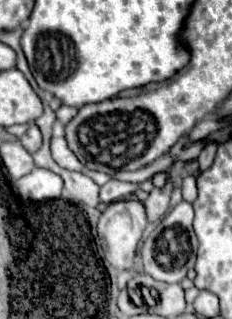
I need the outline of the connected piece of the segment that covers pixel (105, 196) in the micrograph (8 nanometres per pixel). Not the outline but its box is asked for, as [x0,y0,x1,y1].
[100,179,152,205]

